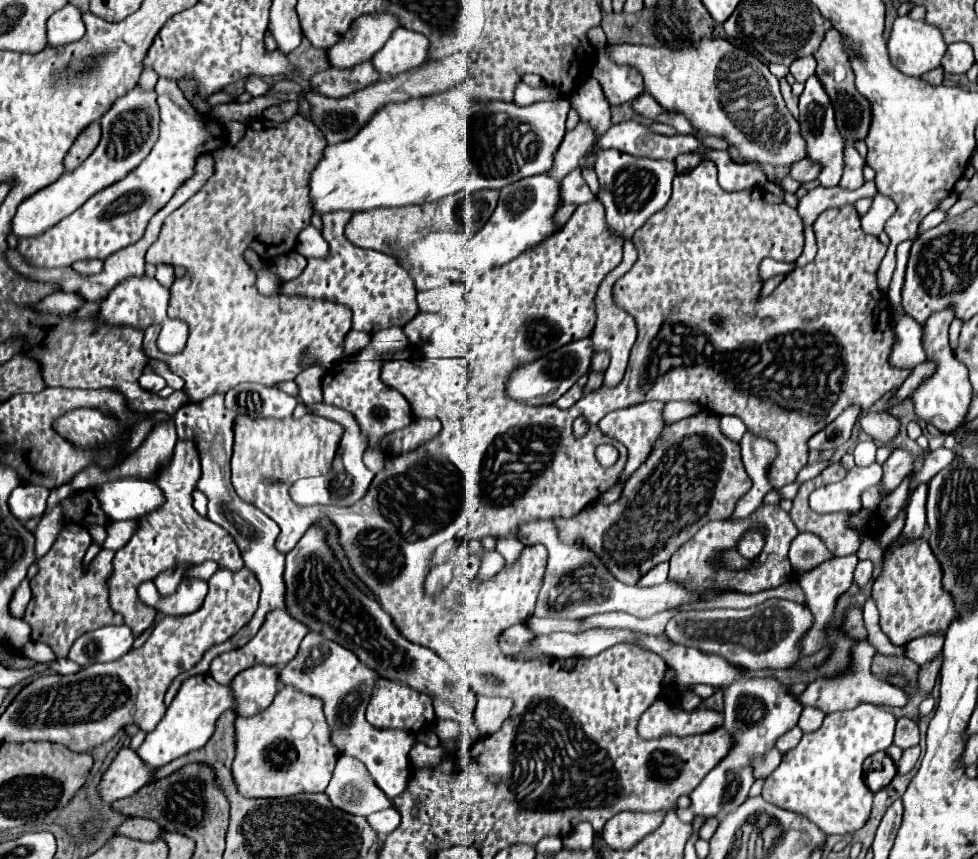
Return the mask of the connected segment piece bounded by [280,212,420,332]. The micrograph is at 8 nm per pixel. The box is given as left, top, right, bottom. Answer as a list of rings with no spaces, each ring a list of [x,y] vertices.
[[[326,212],[322,216],[322,236],[330,246],[330,254],[324,258],[308,258],[304,272],[294,280],[284,282],[280,294],[324,298],[346,304],[354,312],[354,330],[376,332],[380,328],[404,326],[420,312],[416,304],[414,282],[408,272],[404,272],[404,268],[396,266],[394,258],[352,246],[344,236],[344,228],[350,218],[352,212]]]

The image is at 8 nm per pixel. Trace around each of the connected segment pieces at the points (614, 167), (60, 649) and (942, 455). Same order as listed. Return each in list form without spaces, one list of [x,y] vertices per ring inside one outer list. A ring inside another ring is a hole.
[[[604,150],[604,158],[596,158],[596,176],[602,188],[598,200],[606,208],[608,226],[624,238],[632,238],[632,234],[668,202],[676,164],[672,160],[636,158],[618,150]]]
[[[66,524],[52,544],[52,548],[36,562],[38,574],[30,580],[32,600],[24,614],[24,620],[32,626],[32,640],[48,644],[56,656],[64,658],[74,644],[86,632],[92,632],[108,624],[124,624],[122,616],[116,614],[108,604],[108,576],[112,574],[112,550],[100,550],[98,556],[84,568],[84,554],[92,538],[80,524]]]
[[[938,448],[938,450],[932,450],[930,454],[926,454],[922,468],[920,468],[918,472],[914,472],[914,476],[912,476],[908,498],[910,498],[910,494],[912,494],[920,484],[930,482],[930,480],[932,480],[944,466],[948,466],[952,460],[954,460],[954,452],[952,452],[952,450],[946,450],[946,448]]]

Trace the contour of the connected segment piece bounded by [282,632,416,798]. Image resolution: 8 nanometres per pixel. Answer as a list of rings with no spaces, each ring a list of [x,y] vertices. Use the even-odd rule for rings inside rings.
[[[308,632],[296,658],[282,668],[284,684],[296,684],[296,688],[302,692],[310,692],[312,696],[320,696],[324,700],[324,714],[328,724],[332,724],[332,742],[336,748],[340,748],[340,754],[360,758],[386,796],[396,798],[406,790],[412,776],[408,752],[416,742],[416,736],[408,730],[378,730],[368,724],[364,712],[378,680],[380,676],[360,662],[354,652],[332,640],[326,640],[316,632]]]

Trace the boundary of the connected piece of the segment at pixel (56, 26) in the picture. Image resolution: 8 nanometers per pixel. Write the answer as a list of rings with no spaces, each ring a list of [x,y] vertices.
[[[68,4],[66,8],[54,12],[48,20],[48,46],[64,46],[76,42],[84,36],[82,12]]]

